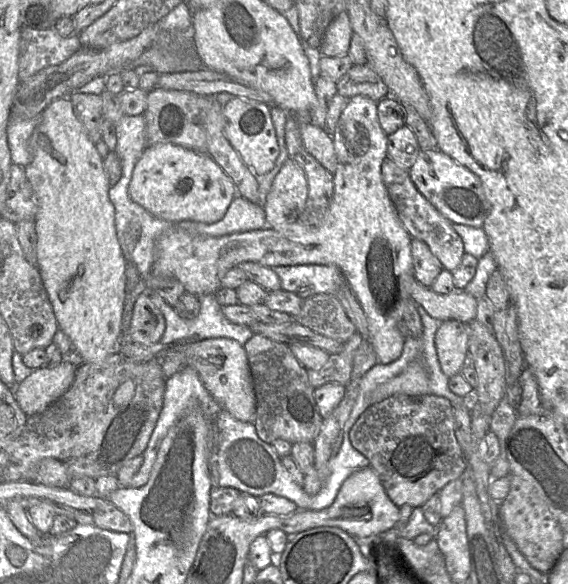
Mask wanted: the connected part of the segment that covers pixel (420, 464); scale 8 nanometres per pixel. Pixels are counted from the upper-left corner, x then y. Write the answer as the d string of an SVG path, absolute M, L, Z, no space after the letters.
M427 394L421 397L409 397L405 395L396 395L389 397L379 403L370 405L359 417L350 432L350 439L353 447L365 455L373 469L378 474L386 493L392 501L401 507L404 504L409 504L413 507L422 506L434 493L439 492L447 483L457 478L462 477L468 468L467 459L463 453L462 447L459 444L455 432L455 407L449 399L444 396L435 394Z

